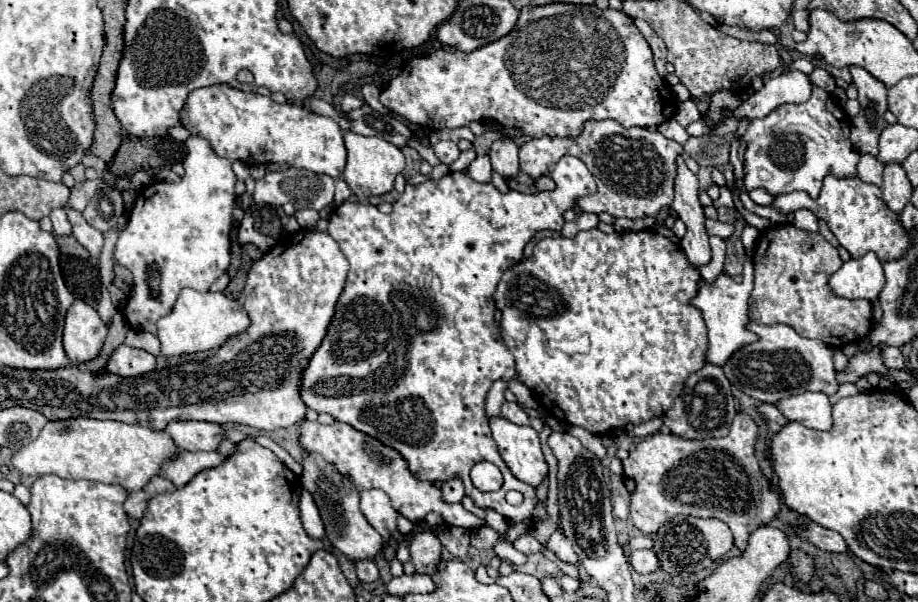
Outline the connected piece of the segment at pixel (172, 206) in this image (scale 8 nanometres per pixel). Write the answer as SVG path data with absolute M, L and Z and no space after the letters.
M191 136L185 146L189 150L185 160L185 178L179 184L151 184L143 192L139 192L139 198L129 216L129 224L119 234L119 240L115 244L115 262L129 268L135 276L133 290L127 304L123 306L123 314L127 322L137 330L157 332L157 318L173 308L173 302L177 300L181 288L207 292L209 286L229 268L229 232L233 222L233 204L237 200L237 178L231 170L231 162L217 156L209 140Z

